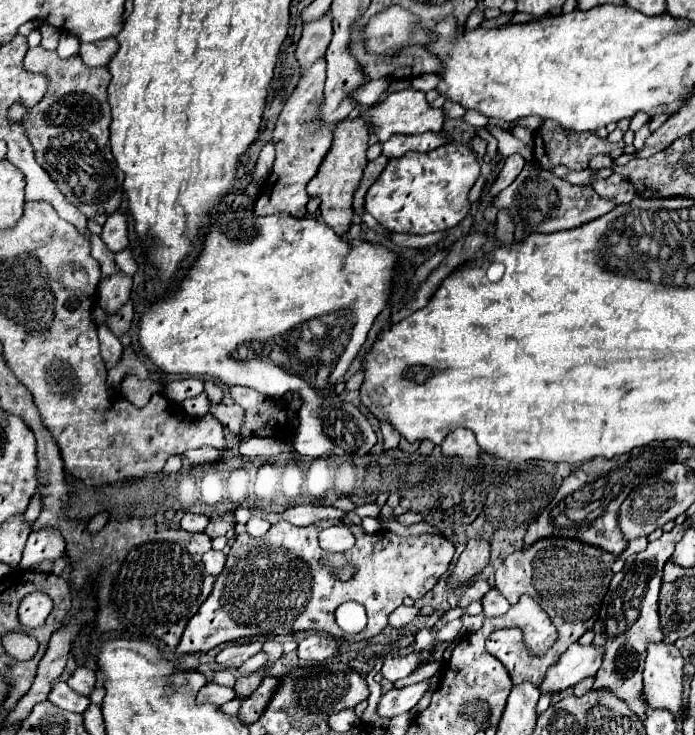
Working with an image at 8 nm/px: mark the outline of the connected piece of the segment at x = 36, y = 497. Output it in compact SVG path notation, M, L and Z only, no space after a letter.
M35 493L30 500L27 510L24 512L25 519L33 523L39 516L42 508L42 498L39 494Z

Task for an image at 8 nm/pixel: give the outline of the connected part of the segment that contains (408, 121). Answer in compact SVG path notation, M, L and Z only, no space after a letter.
M401 90L401 92L393 92L389 94L381 104L371 108L371 124L375 126L375 134L377 138L383 142L387 140L391 134L419 134L419 132L441 132L445 128L445 112L443 108L433 108L427 98L425 92L419 90Z

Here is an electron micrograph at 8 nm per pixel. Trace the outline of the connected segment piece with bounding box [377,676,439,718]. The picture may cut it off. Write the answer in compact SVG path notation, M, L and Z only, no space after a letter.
M437 676L429 678L429 680L423 680L419 684L413 684L413 686L405 686L405 688L393 688L389 692L385 692L377 704L377 714L383 716L383 718L393 718L397 714L403 714L407 710L411 710L419 698L429 692L429 690L435 690L437 686Z

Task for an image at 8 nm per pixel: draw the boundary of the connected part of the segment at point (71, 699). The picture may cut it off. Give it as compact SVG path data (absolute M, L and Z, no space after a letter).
M63 680L53 684L53 688L51 688L51 692L49 692L49 700L51 700L55 706L63 708L63 710L79 712L79 714L83 714L85 708L87 708L87 704L89 704L89 698L87 698L87 696L77 694L77 692L71 690Z

